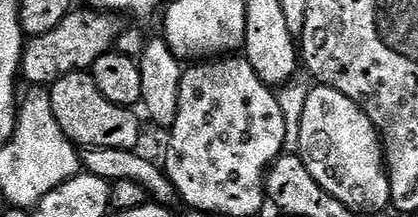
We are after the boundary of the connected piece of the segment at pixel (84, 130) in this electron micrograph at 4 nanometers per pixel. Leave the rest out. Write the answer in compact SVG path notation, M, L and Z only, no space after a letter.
M74 71L69 73L50 84L49 90L51 92L51 100L53 101L53 117L57 117L57 125L61 125L65 137L69 137L76 148L100 147L101 149L133 151L140 146L139 133L141 137L141 127L139 131L139 119L135 116L136 112L130 107L113 105L113 101L108 101L101 94L101 89L97 89L93 77L88 72Z

